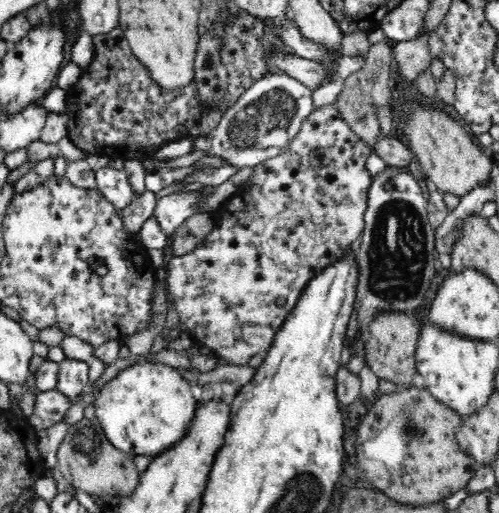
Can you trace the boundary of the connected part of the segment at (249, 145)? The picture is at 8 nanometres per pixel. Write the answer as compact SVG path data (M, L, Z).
M285 72L268 73L240 95L207 136L192 141L191 151L204 151L222 159L224 165L237 167L239 171L253 168L284 153L314 107L312 92L302 82Z

